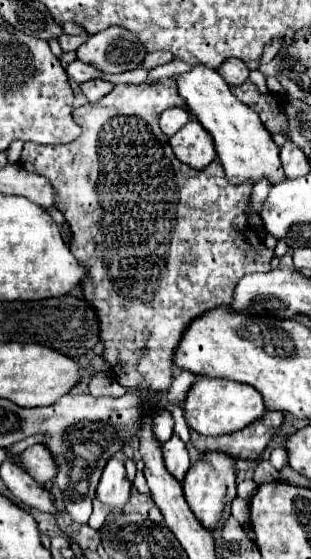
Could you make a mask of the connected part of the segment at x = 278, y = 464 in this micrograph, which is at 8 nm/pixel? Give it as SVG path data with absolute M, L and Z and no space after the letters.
M284 446L272 450L272 454L270 454L270 464L272 464L274 468L278 468L278 470L288 464L288 452L284 450Z

